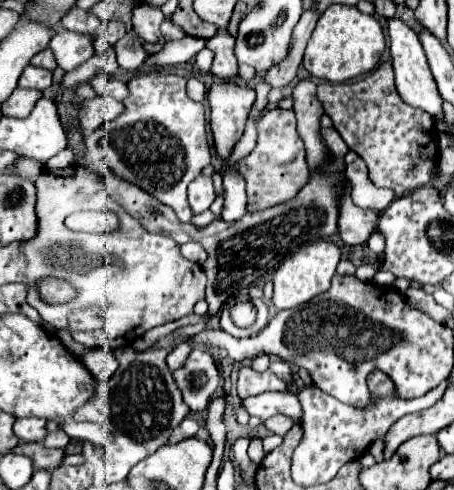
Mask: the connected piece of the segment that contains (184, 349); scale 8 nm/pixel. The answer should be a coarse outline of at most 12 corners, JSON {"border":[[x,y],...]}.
{"border":[[180,344],[166,358],[170,370],[184,366],[190,344]]}

